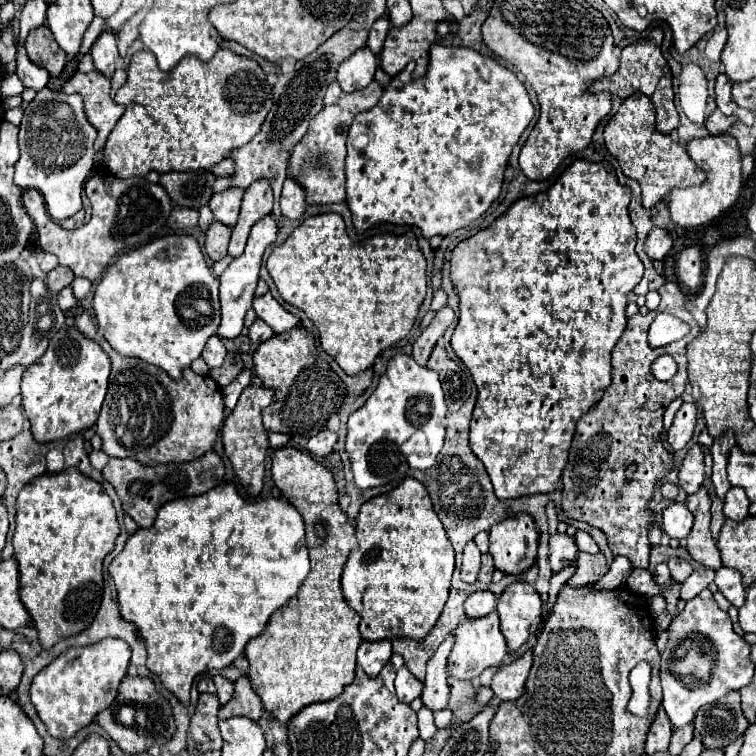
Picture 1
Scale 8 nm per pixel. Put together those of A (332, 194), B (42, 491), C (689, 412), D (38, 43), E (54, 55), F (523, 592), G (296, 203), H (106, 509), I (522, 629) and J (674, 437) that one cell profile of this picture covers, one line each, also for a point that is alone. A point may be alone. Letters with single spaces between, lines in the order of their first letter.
A
B H
C J
D E
F I
G

